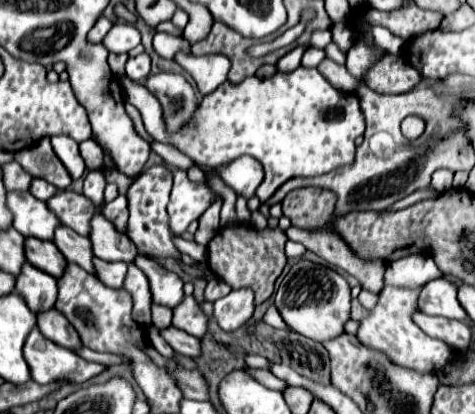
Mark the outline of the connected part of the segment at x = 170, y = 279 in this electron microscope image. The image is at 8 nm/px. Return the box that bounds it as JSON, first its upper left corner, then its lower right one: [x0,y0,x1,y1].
[135,254,185,308]

